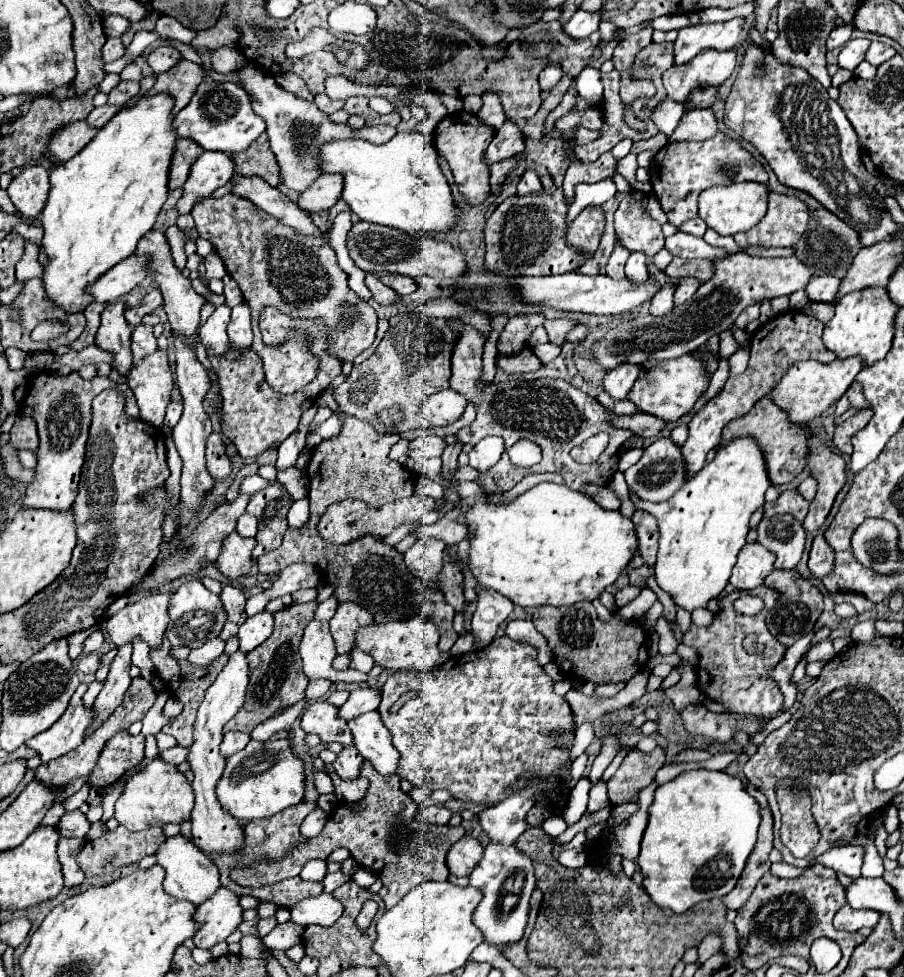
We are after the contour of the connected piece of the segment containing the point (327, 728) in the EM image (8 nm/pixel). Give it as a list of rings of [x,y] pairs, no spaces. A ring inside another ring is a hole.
[[[315,700],[301,716],[301,728],[307,734],[317,734],[323,744],[339,742],[343,746],[353,744],[353,736],[349,726],[337,718],[339,708],[329,704],[327,700]]]

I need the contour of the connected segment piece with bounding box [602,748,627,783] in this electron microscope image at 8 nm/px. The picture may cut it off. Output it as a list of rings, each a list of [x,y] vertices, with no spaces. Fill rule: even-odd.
[[[621,749],[618,754],[615,756],[609,767],[605,770],[602,776],[602,780],[606,783],[608,780],[615,774],[617,769],[619,768],[621,762],[623,761],[623,758],[627,755],[626,749]]]

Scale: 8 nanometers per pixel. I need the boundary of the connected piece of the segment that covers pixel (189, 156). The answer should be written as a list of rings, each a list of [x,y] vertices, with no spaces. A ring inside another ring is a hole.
[[[185,138],[177,140],[177,150],[173,152],[173,164],[169,168],[169,190],[181,188],[185,184],[191,164],[197,160],[201,152],[203,150],[195,142],[185,140]]]

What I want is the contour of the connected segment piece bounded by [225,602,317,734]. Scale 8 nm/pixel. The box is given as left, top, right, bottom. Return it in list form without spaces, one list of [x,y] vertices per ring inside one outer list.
[[[307,602],[307,604],[291,604],[273,614],[275,618],[273,634],[249,654],[249,688],[245,694],[245,706],[241,706],[241,710],[233,716],[233,720],[227,722],[225,730],[239,730],[251,734],[253,728],[265,722],[279,706],[295,704],[305,698],[305,688],[309,680],[301,668],[299,642],[305,626],[313,620],[315,610],[317,602]]]

